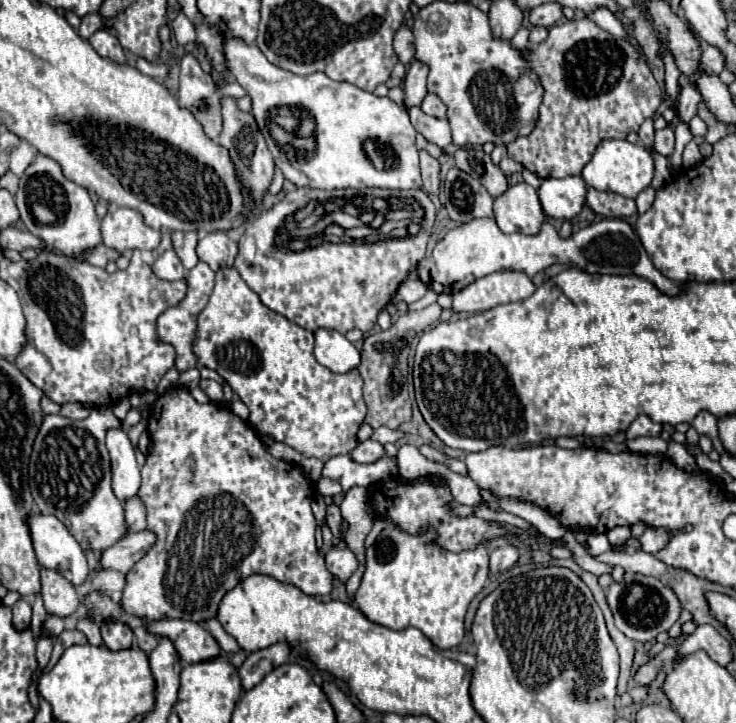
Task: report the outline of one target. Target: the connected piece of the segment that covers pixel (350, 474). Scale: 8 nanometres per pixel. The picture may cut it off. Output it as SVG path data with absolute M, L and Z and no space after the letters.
M333 456L323 466L323 478L339 480L343 494L347 494L353 486L371 486L379 480L395 476L397 462L395 458L383 456L373 464L359 464L353 462L349 456Z

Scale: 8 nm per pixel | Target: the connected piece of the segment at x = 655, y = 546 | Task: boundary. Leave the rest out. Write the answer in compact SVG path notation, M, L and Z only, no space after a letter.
M649 526L645 530L645 534L641 536L641 550L655 554L655 552L659 552L659 550L663 550L667 546L669 538L671 538L669 530L665 530L665 528L651 528Z

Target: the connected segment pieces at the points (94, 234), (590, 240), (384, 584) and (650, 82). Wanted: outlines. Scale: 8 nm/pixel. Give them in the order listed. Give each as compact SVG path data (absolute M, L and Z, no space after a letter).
M37 154L21 176L15 202L27 230L45 240L49 250L57 250L65 256L79 256L83 250L101 244L99 218L89 192L83 186L67 180L61 166L43 154Z
M493 218L471 220L467 224L459 224L457 228L449 230L441 242L433 248L429 258L423 258L417 264L417 274L421 282L433 288L437 294L453 294L457 290L467 288L467 284L499 272L499 270L523 270L527 276L535 276L537 272L545 270L551 264L567 264L573 262L581 270L593 274L637 274L641 278L651 280L661 292L675 296L679 294L679 282L671 282L665 278L649 260L645 248L639 242L637 232L621 218L605 218L595 222L569 238L561 238L557 230L545 220L543 228L535 236L527 236L521 232L505 234L499 230Z
M387 526L379 534L377 542L367 548L365 552L365 572L361 586L355 594L355 604L359 610L375 624L381 624L391 630L403 630L403 628L419 628L439 650L451 650L457 648L465 634L465 614L469 608L469 602L475 598L475 594L481 592L487 578L477 578L479 570L485 570L489 554L487 546L481 544L475 550L467 552L449 552L439 548L437 544L431 544L435 538L433 532L423 532L417 536L411 536L397 526Z
M589 18L569 20L569 22L565 22L565 24L553 26L553 28L549 30L547 40L543 40L543 42L541 42L537 48L533 48L533 50L531 50L531 48L523 48L523 50L521 50L521 56L523 56L523 60L527 62L527 66L529 66L533 72L537 72L537 76L539 76L539 80L541 80L545 92L543 92L543 102L541 102L541 106L539 106L539 118L537 118L537 122L535 122L533 132L531 132L529 136L519 136L519 140L513 140L511 144L507 144L507 156L509 156L511 160L519 162L523 168L527 168L527 170L531 170L533 174L537 174L539 178L579 176L583 164L587 164L587 162L591 160L591 156L593 156L593 152L595 152L595 148L597 148L597 144L599 144L601 140L605 140L605 138L627 138L629 132L637 132L639 126L641 126L641 122L643 122L645 118L651 118L651 116L659 110L659 106L661 106L661 88L659 88L659 84L655 82L655 78L653 78L653 74L651 74L647 62L645 62L645 60L639 60L639 62L637 62L637 60L635 60L635 58L637 58L637 52L635 52L635 48L633 48L631 44L627 44L627 42L623 42L623 40L615 40L609 32L601 30L601 28L599 28L597 24L593 24Z

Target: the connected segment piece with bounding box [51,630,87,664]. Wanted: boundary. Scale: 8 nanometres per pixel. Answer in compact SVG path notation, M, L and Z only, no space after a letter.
M63 630L63 632L57 636L57 644L55 644L55 650L53 650L53 660L51 660L51 664L57 662L59 654L61 654L65 648L69 648L69 646L73 646L73 644L85 644L85 642L87 642L87 638L83 636L83 632L79 632L79 630Z

